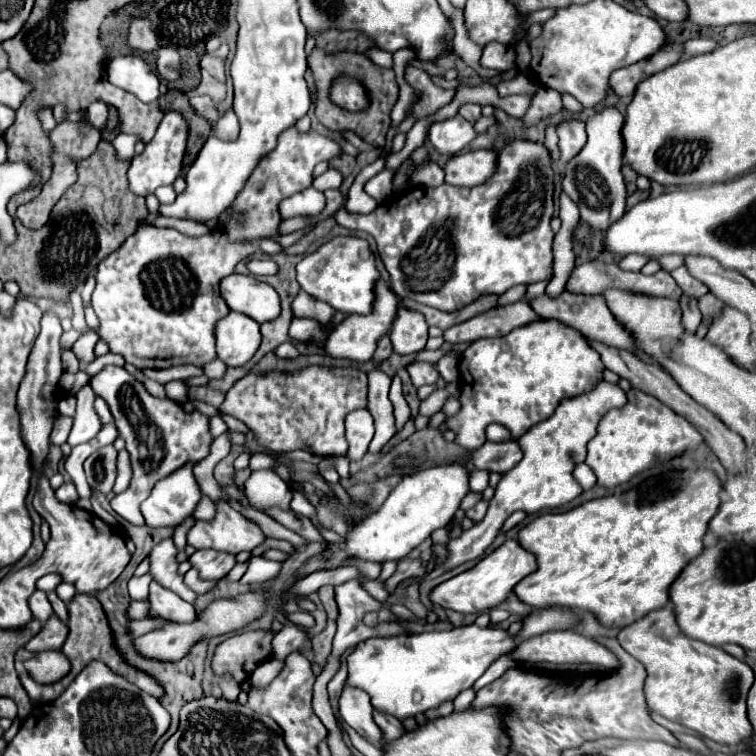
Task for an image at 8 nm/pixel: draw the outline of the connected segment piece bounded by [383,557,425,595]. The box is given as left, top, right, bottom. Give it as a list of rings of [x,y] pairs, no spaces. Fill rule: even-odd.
[[[399,559],[397,561],[397,569],[395,569],[395,573],[383,583],[385,585],[385,589],[387,589],[387,593],[391,595],[393,591],[395,591],[395,587],[399,585],[399,581],[403,581],[403,579],[407,579],[407,577],[423,577],[425,575],[425,569],[423,569],[423,565],[421,565],[421,559]]]

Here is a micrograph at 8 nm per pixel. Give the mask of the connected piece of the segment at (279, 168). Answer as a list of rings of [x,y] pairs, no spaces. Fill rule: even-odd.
[[[295,127],[285,129],[279,139],[277,147],[267,153],[265,157],[259,159],[255,171],[247,179],[245,187],[239,191],[239,195],[233,199],[229,205],[227,213],[229,219],[225,223],[217,221],[217,229],[223,229],[229,237],[229,241],[259,241],[259,239],[273,239],[279,237],[279,225],[281,225],[281,213],[279,213],[279,203],[287,199],[289,195],[295,195],[313,183],[313,169],[319,161],[329,161],[331,157],[337,157],[342,153],[339,145],[317,133],[317,131],[307,131],[299,133]]]

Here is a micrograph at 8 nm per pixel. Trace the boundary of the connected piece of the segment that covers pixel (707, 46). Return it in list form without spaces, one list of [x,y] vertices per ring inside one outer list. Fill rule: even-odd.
[[[689,39],[683,45],[683,57],[693,57],[693,55],[701,55],[701,53],[711,53],[713,49],[717,49],[717,43],[713,39]]]

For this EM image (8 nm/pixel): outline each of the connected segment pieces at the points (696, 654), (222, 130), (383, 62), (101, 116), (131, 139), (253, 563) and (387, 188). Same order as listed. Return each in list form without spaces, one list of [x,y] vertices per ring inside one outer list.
[[[669,607],[653,611],[651,615],[623,627],[617,635],[621,647],[629,655],[635,655],[635,659],[647,669],[643,687],[647,707],[715,743],[737,745],[747,741],[751,737],[751,723],[747,723],[745,697],[753,683],[751,667],[725,653],[721,647],[685,637],[675,615],[671,621],[671,613]]]
[[[229,107],[221,115],[221,119],[217,121],[217,131],[215,133],[219,133],[221,141],[235,141],[239,137],[239,119],[237,119],[233,107]]]
[[[371,47],[365,51],[365,57],[371,59],[375,65],[379,67],[391,67],[393,65],[393,59],[391,59],[391,53],[389,51],[383,51],[379,47]]]
[[[96,101],[89,105],[87,109],[90,123],[98,130],[102,131],[108,118],[108,105],[103,101]]]
[[[117,135],[113,141],[111,141],[111,145],[115,147],[115,151],[117,151],[117,157],[121,159],[121,161],[127,161],[127,159],[131,159],[135,153],[133,153],[133,147],[135,147],[135,141],[137,141],[139,137],[135,137],[135,135]]]
[[[253,555],[253,557],[249,559],[249,569],[247,569],[247,573],[243,575],[241,583],[265,587],[265,585],[269,585],[273,579],[277,579],[279,569],[281,569],[281,563],[269,561],[269,559],[265,559],[263,555]]]
[[[383,169],[381,173],[377,173],[375,177],[371,177],[365,185],[365,191],[377,201],[377,203],[383,203],[387,199],[391,199],[391,179],[393,179],[393,171],[389,169]]]

